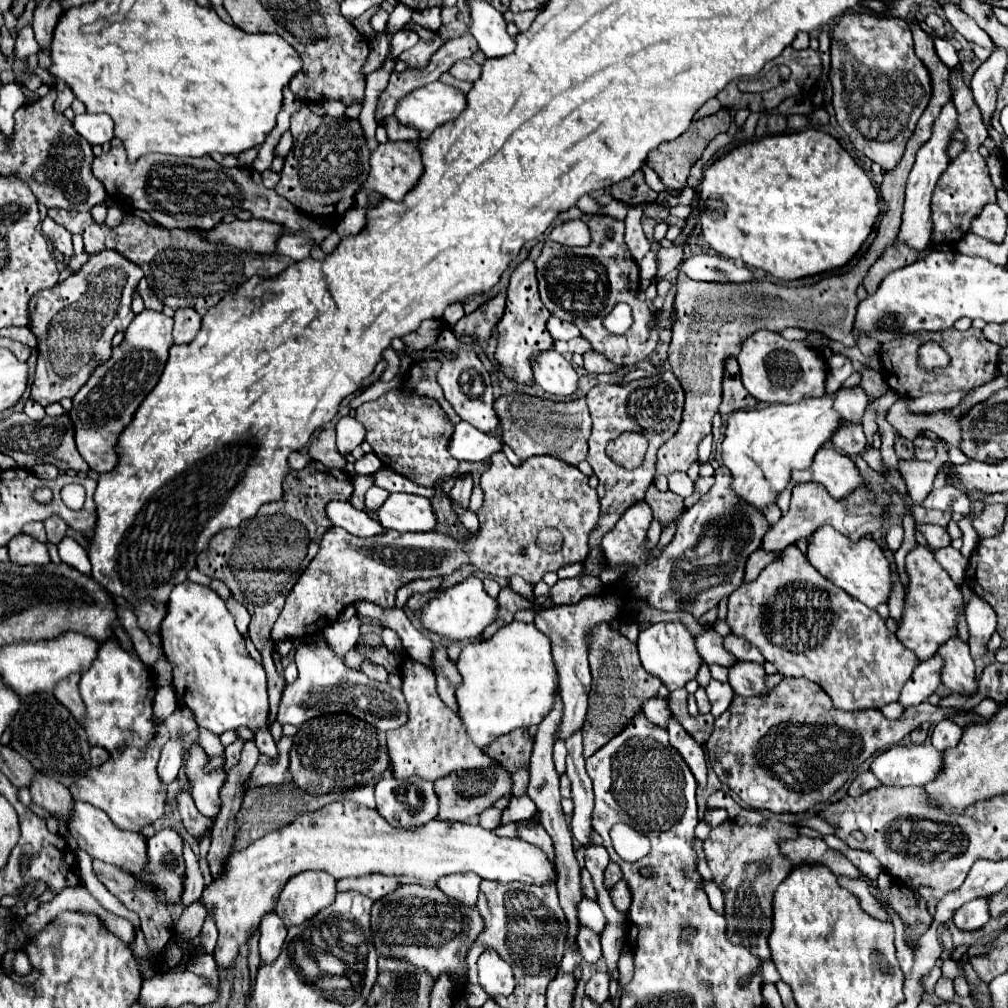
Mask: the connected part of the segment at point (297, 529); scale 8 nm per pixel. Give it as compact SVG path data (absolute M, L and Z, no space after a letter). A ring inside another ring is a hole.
M311 461L301 471L287 473L283 481L283 499L263 505L257 515L237 529L221 531L209 541L209 547L199 555L197 569L211 579L223 581L231 595L249 611L249 637L257 651L261 653L263 669L267 671L269 685L269 723L277 717L277 707L281 693L285 689L285 679L277 673L273 663L271 627L277 621L285 599L293 585L299 581L301 573L319 553L319 543L323 533L333 527L325 515L325 505L333 499L349 501L353 495L353 481L343 469L329 469L319 461ZM263 565L263 569L261 569Z

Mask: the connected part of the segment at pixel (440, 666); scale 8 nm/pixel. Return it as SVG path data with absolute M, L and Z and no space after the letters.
M437 647L435 649L435 675L437 675L437 691L443 703L457 713L457 699L455 699L455 687L461 683L461 675L455 667L455 663L449 661L447 649Z

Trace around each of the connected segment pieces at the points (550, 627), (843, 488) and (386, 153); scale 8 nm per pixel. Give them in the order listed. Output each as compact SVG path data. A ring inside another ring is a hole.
M601 593L601 595L579 601L579 605L541 609L535 617L535 625L539 625L541 631L547 631L547 635L551 635L551 639L555 639L553 655L555 655L555 665L559 667L559 683L561 683L561 699L563 699L563 717L561 717L559 731L557 731L555 739L565 741L583 727L585 711L587 711L587 695L591 689L591 671L589 671L588 661L589 627L593 627L601 621L615 619L619 613L619 607L623 607L621 597L623 597L623 593L621 595Z
M821 447L809 469L791 473L787 489L777 499L777 505L782 514L789 510L791 487L799 483L807 483L807 481L817 481L825 485L829 495L833 495L835 499L841 499L849 495L851 491L855 491L855 487L861 483L861 473L855 467L855 463L843 453L839 453L837 449Z
M387 141L383 145L379 145L373 155L371 155L371 171L369 171L369 179L365 183L365 187L361 189L361 193L357 195L357 207L363 207L367 203L367 193L369 191L377 191L381 195L385 195L391 201L403 201L403 197L407 195L407 191L411 191L419 177L423 175L423 163L421 163L421 151L417 145L409 143L409 141Z

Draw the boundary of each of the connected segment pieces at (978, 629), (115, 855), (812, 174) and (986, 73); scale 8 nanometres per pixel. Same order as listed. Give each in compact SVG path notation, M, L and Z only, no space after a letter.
M973 593L965 607L965 619L969 625L969 635L971 635L969 637L971 657L981 657L987 651L987 641L995 633L997 615L983 597Z
M75 801L69 831L71 831L73 839L79 843L79 847L83 851L87 851L93 859L101 859L105 863L111 863L111 865L115 865L121 871L127 871L131 875L141 875L141 873L147 871L149 857L147 857L147 841L145 841L145 837L141 833L119 829L107 817L107 813L99 811L97 807L91 807L89 803L83 803L83 801Z
M817 129L771 135L741 145L711 163L699 185L699 223L705 241L723 257L741 259L779 281L795 281L845 267L867 241L879 213L879 195L867 173L837 139Z
M993 51L993 55L977 69L971 81L971 91L973 99L981 111L985 127L989 127L993 111L995 111L995 101L997 101L997 87L1001 83L1001 77L1005 73L1007 65L1007 55L1003 51Z

